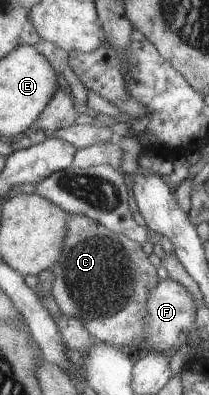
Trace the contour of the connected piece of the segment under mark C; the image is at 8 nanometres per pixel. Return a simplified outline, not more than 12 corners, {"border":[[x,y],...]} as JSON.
{"border":[[67,215],[51,294],[102,343],[138,351],[159,282],[140,244]]}

